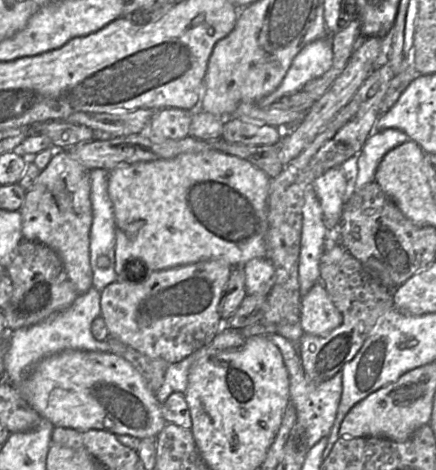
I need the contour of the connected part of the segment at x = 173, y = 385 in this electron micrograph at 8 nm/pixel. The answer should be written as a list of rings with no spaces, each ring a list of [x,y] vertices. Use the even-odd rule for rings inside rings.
[[[203,346],[180,362],[172,363],[168,366],[164,376],[164,382],[156,393],[156,398],[160,404],[163,404],[172,393],[184,393],[186,391],[189,369],[205,353],[206,346]]]

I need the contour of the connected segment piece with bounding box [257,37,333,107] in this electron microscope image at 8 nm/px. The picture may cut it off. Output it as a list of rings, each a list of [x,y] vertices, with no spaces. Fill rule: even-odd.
[[[331,37],[310,42],[295,56],[281,84],[257,103],[265,107],[288,94],[301,91],[307,82],[325,74],[332,64]]]

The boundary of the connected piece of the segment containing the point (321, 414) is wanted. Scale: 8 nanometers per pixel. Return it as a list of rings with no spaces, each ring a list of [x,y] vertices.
[[[278,333],[270,335],[269,338],[282,353],[290,378],[290,401],[296,410],[297,423],[306,429],[309,449],[311,449],[323,437],[328,438],[330,435],[342,396],[342,372],[339,371],[335,376],[325,382],[315,384],[308,378],[304,371],[297,346]]]

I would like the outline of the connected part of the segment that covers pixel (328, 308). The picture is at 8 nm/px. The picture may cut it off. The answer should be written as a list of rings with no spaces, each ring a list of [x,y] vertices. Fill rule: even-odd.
[[[319,280],[301,298],[300,321],[304,333],[325,336],[342,323],[343,317]]]

